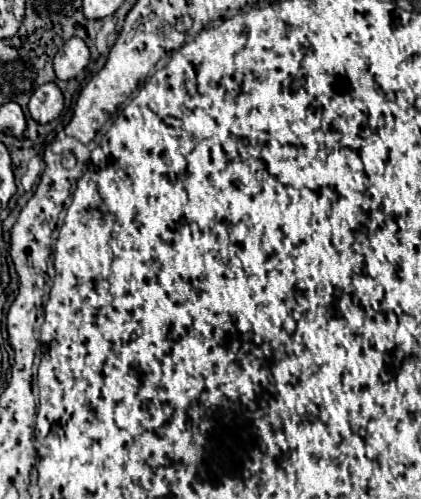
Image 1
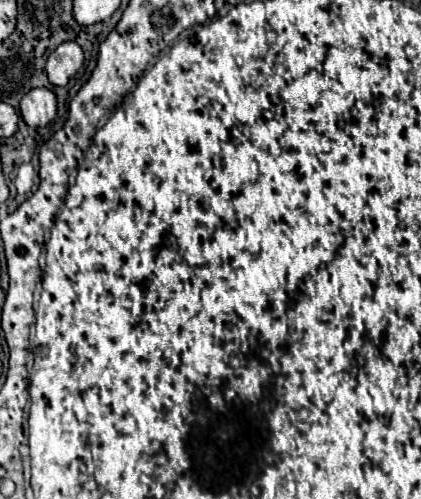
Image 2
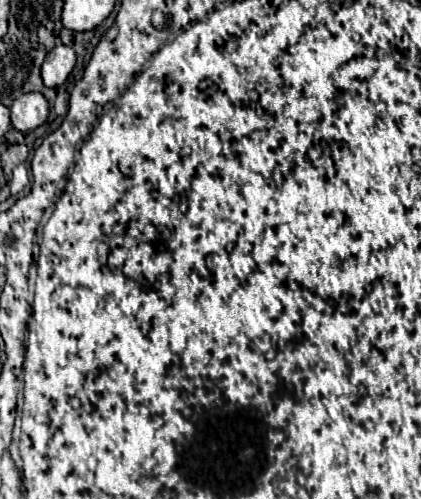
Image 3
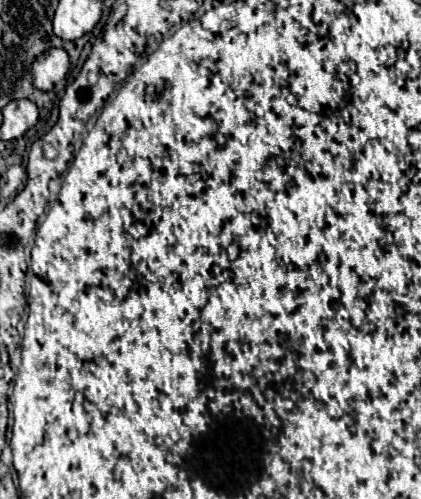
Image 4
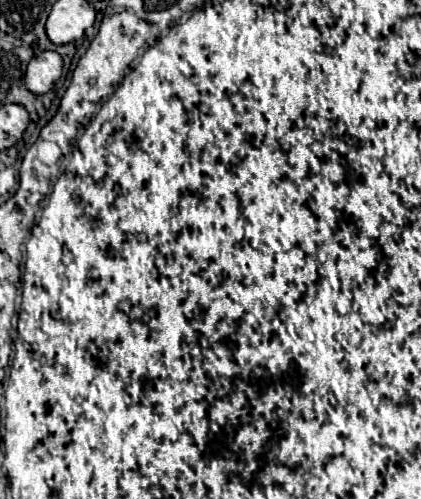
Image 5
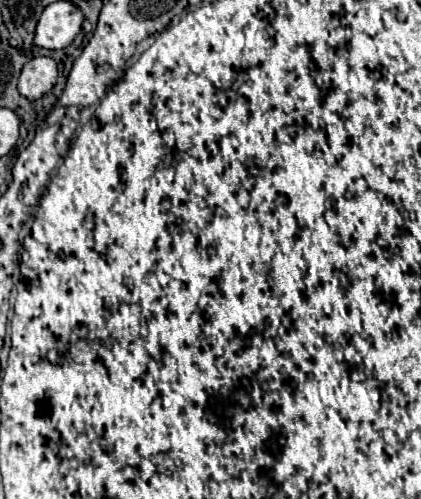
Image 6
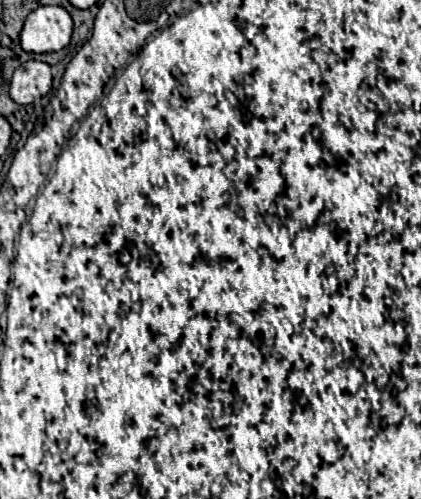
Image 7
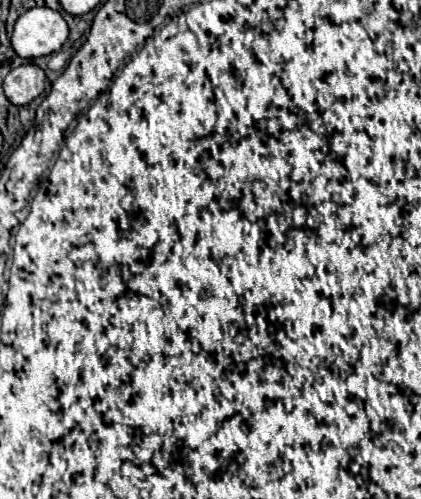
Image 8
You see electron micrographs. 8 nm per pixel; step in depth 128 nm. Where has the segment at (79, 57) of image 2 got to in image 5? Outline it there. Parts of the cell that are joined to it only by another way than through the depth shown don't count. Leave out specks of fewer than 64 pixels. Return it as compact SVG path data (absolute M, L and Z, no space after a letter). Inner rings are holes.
M42 52L34 56L26 70L26 88L32 94L46 94L62 76L62 58L58 52Z

